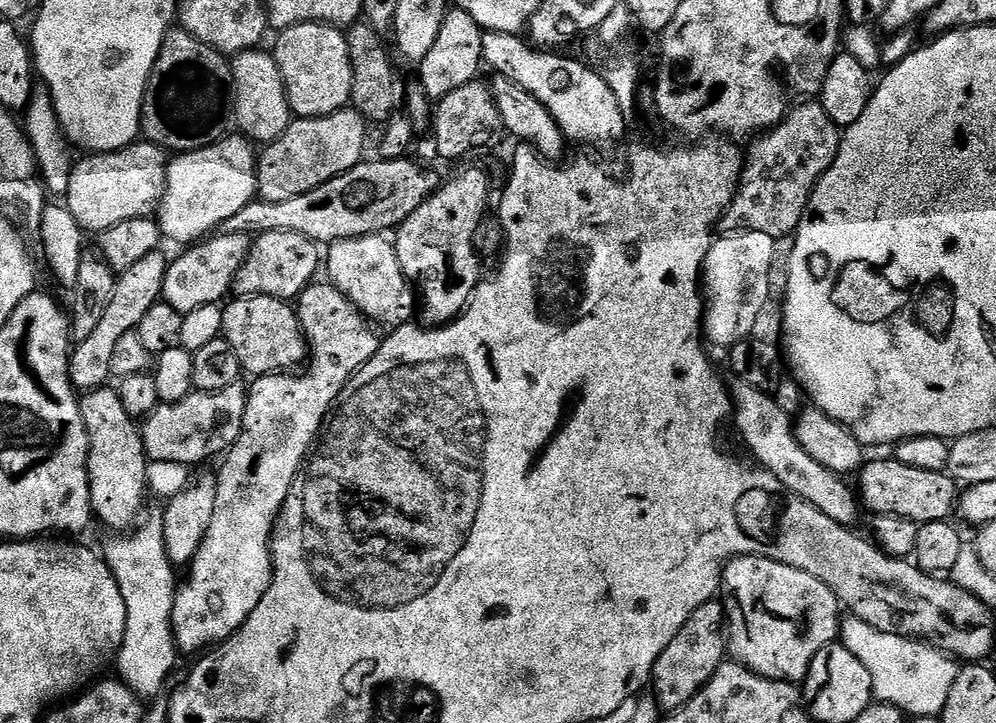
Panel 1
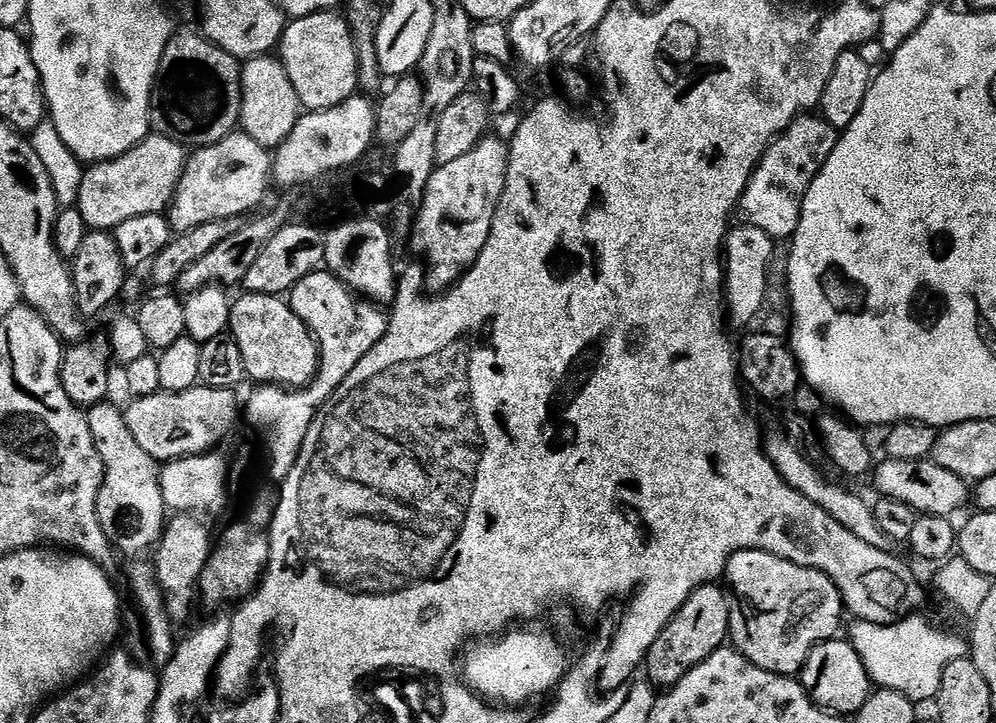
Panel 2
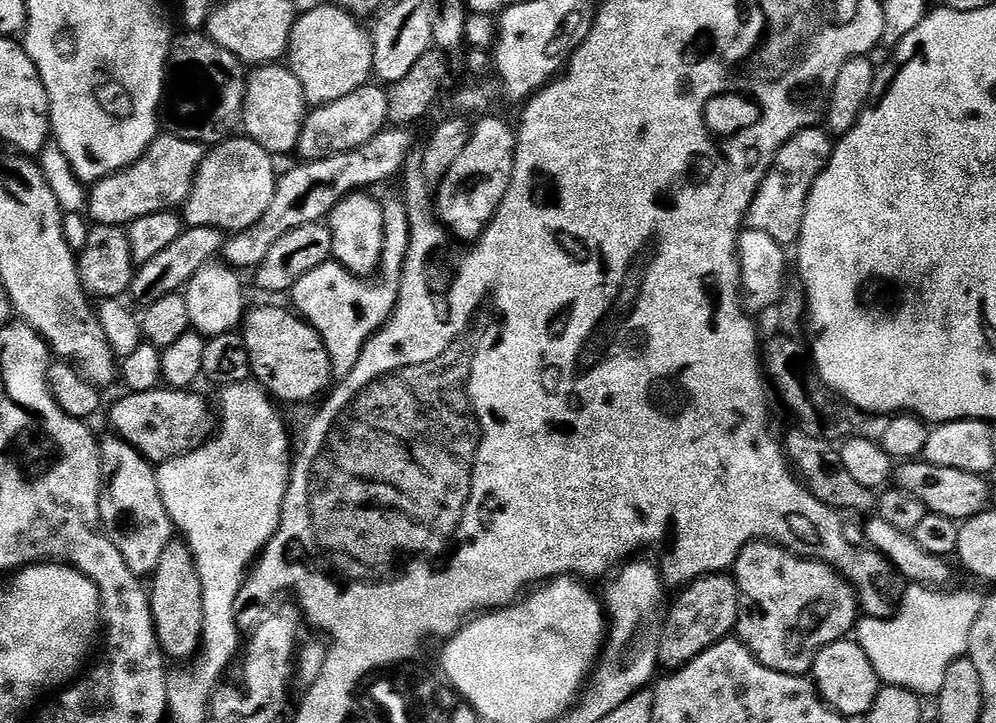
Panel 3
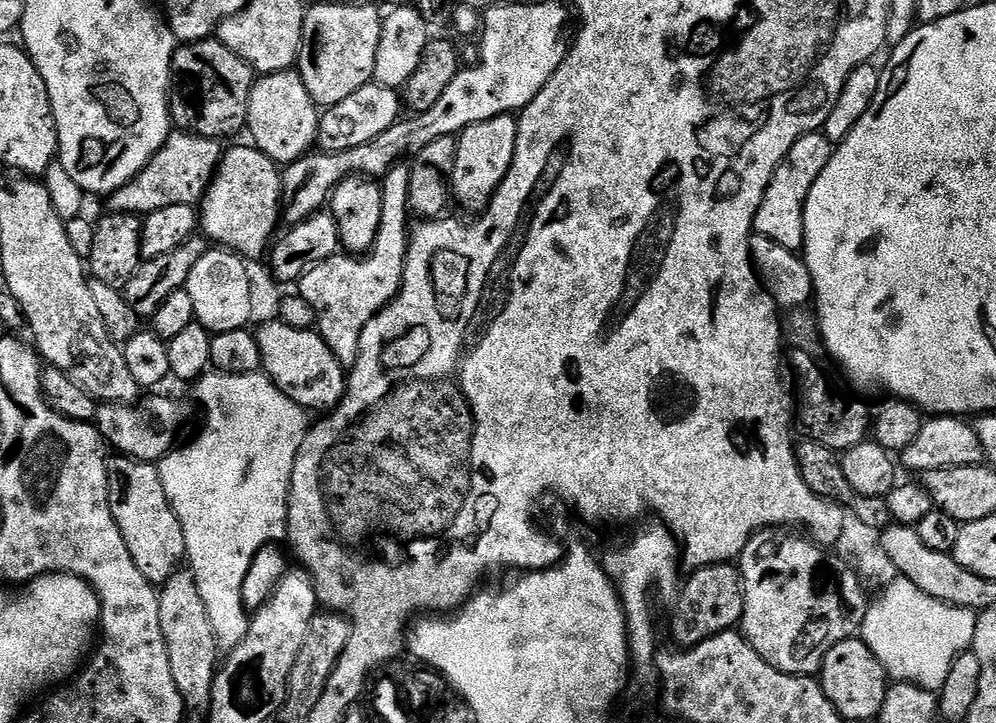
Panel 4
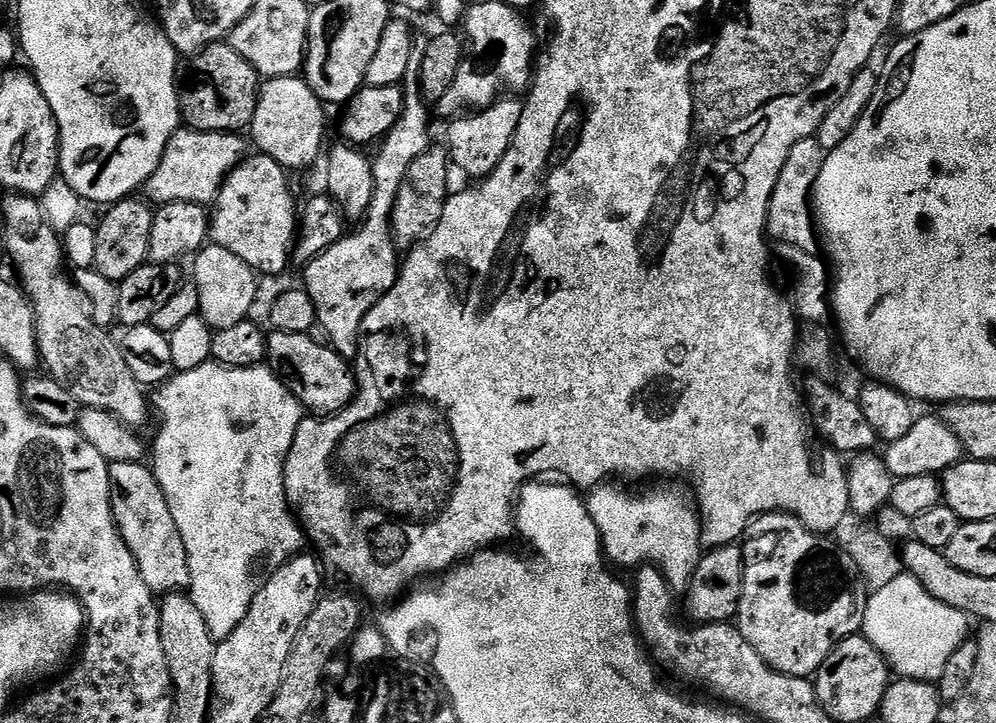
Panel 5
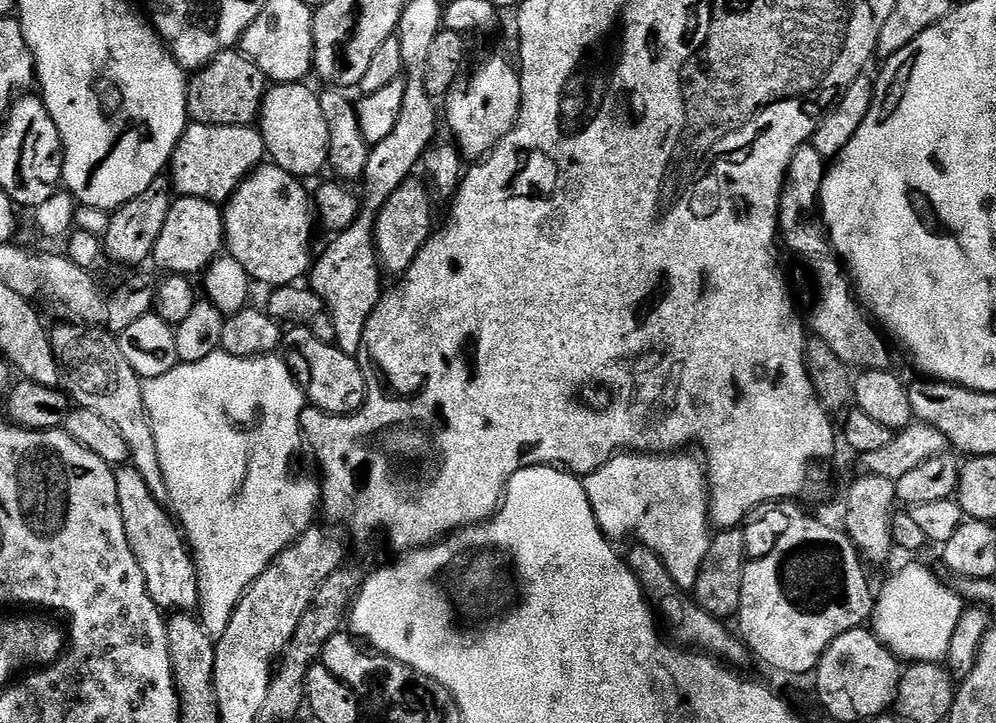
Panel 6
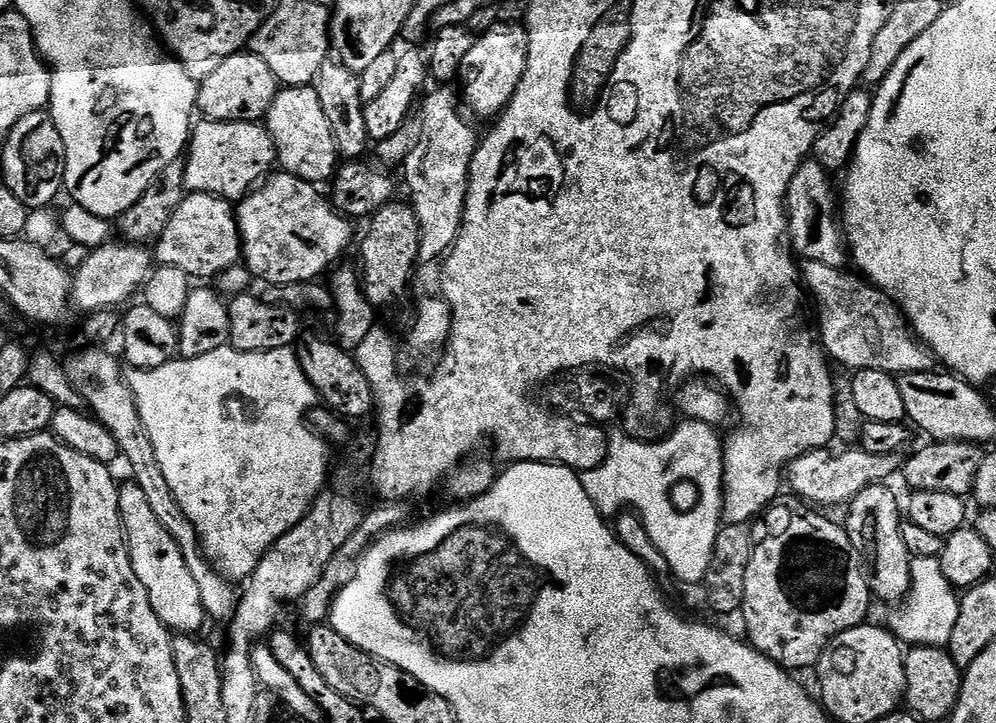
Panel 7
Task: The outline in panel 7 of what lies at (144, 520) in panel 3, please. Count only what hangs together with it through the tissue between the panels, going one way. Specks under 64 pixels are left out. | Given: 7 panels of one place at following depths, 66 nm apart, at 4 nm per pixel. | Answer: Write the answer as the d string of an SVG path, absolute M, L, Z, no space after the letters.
M135 482L119 485L120 524L124 527L124 540L128 544L128 557L134 566L134 574L138 574L138 582L146 586L146 594L150 598L150 606L154 606L154 614L163 622L165 628L176 634L196 634L206 624L204 607L198 594L198 586L186 570L182 552L170 534L166 534L166 526L158 522L142 486Z

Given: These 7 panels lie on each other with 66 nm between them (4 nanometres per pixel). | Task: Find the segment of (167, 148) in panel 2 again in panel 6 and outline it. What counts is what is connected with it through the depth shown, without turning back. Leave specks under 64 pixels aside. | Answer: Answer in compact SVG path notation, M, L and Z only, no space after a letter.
M189 123L170 161L170 184L176 196L202 198L223 205L250 173L265 163L264 139L259 127L210 126Z

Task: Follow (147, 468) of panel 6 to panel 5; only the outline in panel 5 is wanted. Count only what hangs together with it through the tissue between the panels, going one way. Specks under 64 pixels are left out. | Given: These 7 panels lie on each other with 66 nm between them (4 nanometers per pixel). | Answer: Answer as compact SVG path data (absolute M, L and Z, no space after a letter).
M19 194L5 195L4 200L4 248L16 267L18 283L28 296L36 315L36 337L38 350L47 375L59 382L84 408L97 408L117 416L124 424L133 430L148 420L150 400L144 397L145 385L130 374L130 366L126 366L126 358L122 358L122 350L115 339L108 337L109 333L92 321L92 312L84 293L76 287L73 277L64 273L66 257L61 237L47 221L41 208L41 201L30 196Z

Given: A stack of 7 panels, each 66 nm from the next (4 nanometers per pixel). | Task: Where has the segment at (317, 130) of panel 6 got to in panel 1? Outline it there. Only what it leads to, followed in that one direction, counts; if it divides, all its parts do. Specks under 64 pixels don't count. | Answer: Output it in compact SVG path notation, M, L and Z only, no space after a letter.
M264 51L239 52L231 61L231 66L236 87L235 123L240 123L239 131L249 141L261 140L261 145L267 146L286 131L294 117L292 107L288 105L286 86L282 82L275 55L271 51Z

